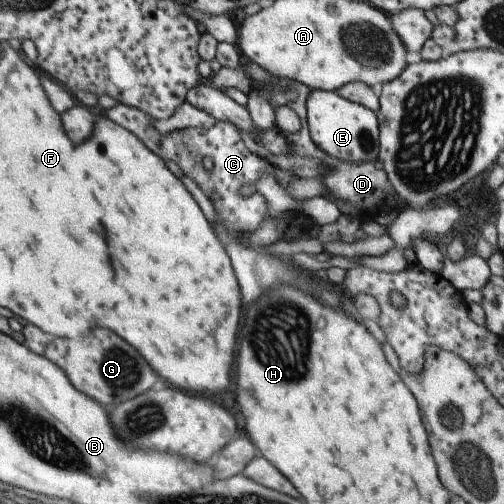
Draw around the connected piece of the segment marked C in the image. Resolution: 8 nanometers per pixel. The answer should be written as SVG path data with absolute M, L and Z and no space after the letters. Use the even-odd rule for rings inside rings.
M118 104L107 110L107 116L114 120L116 124L124 126L130 130L144 144L164 160L176 162L184 172L196 182L198 188L203 190L204 194L212 201L217 212L217 217L224 222L228 232L232 234L250 234L254 232L264 218L268 218L268 202L262 194L254 192L251 196L242 196L242 186L244 184L253 184L260 180L260 176L268 170L278 178L282 190L288 194L287 188L291 180L296 176L292 171L285 171L279 166L271 164L258 155L253 154L242 140L240 130L232 122L216 121L210 128L187 127L169 132L169 135L163 136L154 126L156 119L150 118L138 108ZM203 158L211 158L213 169L207 171L203 167Z

